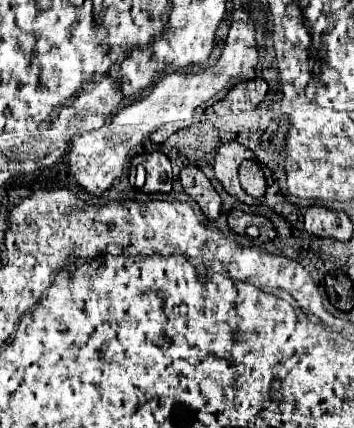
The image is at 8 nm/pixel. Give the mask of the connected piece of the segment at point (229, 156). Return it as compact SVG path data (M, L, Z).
M237 141L223 143L215 155L215 177L229 195L251 205L253 199L247 197L247 193L243 193L237 179L237 169L245 159L255 159L255 153Z

